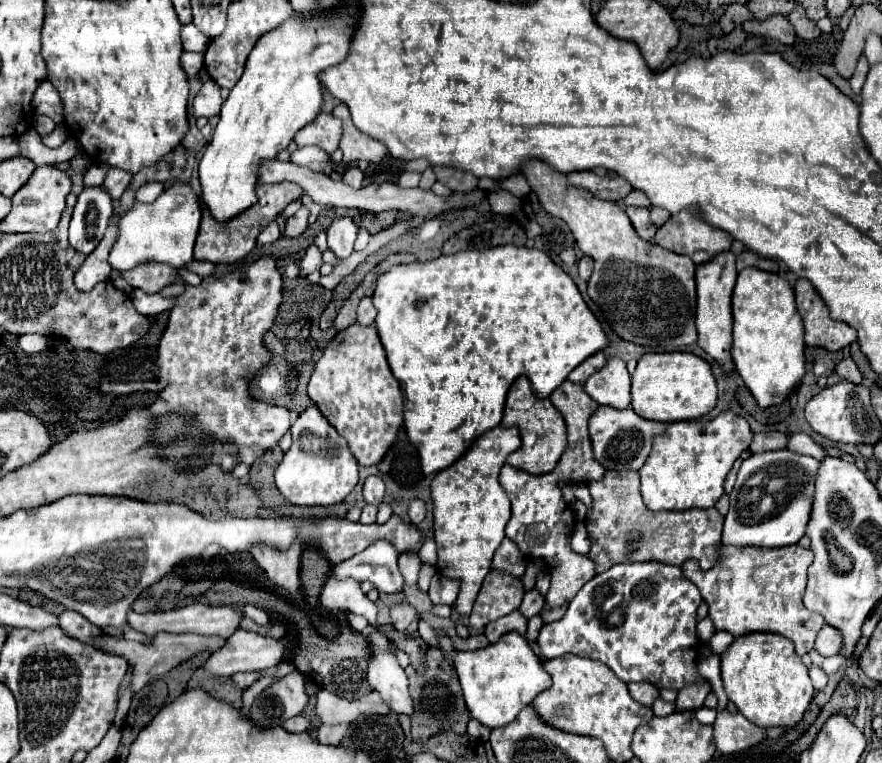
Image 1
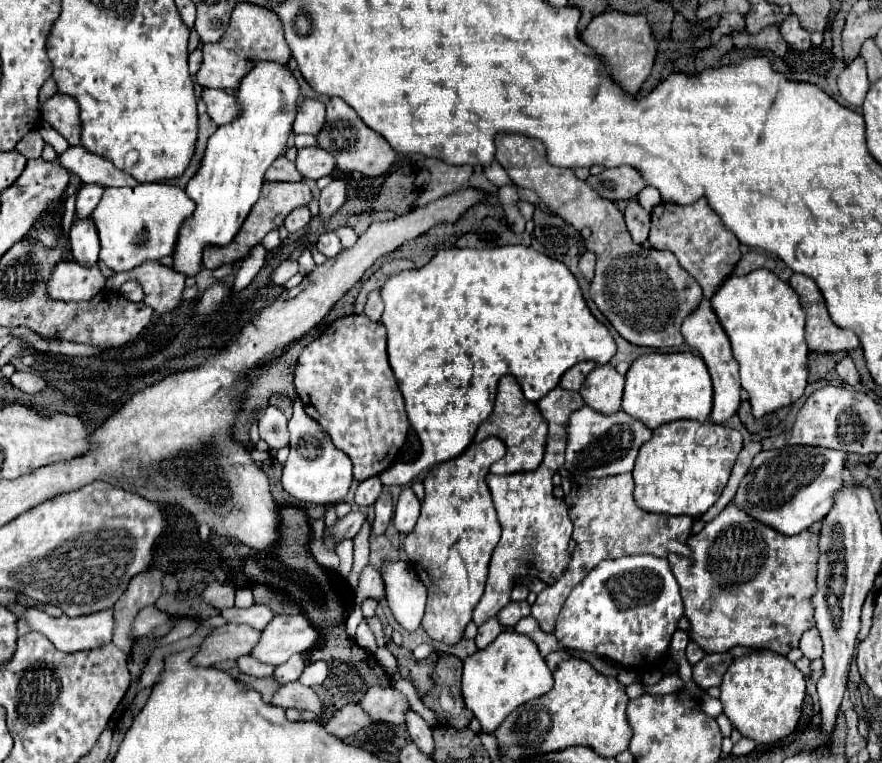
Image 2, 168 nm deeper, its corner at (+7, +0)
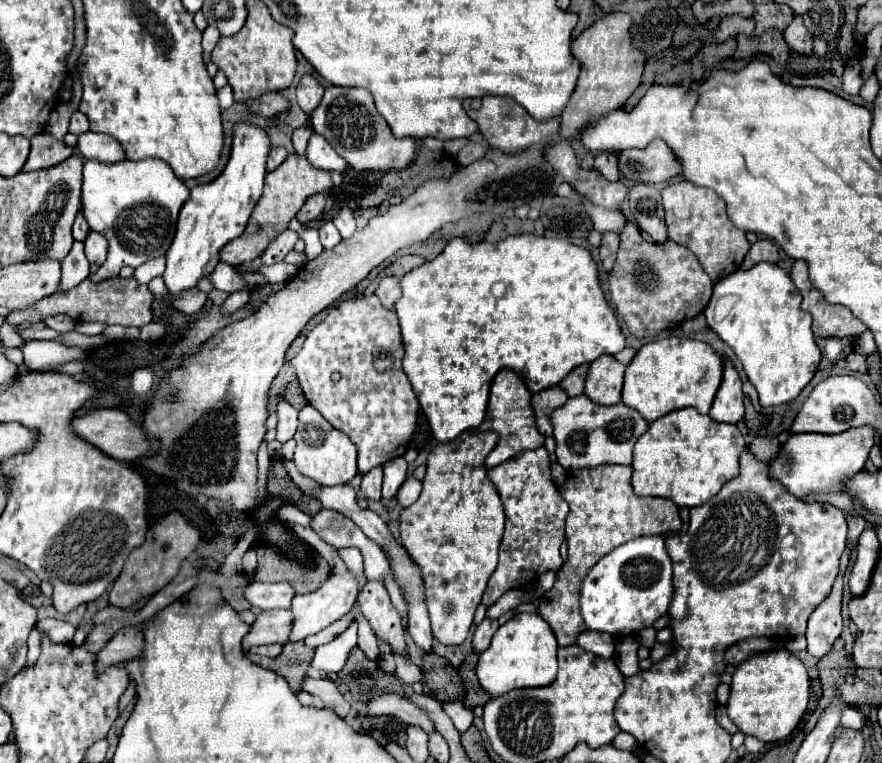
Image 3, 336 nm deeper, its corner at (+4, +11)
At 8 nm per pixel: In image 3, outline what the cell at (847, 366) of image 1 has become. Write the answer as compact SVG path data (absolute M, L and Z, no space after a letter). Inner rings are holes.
M852 352L852 354L848 354L848 358L846 358L846 364L848 364L848 368L852 370L852 372L858 372L858 374L866 374L866 356L862 356L862 354L858 354L858 352Z

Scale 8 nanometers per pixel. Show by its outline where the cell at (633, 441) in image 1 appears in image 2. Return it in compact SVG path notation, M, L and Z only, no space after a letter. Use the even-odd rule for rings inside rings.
M581 407L571 413L567 423L567 449L565 449L565 469L575 475L587 477L609 477L619 473L633 471L637 451L643 443L651 439L651 429L647 429L641 421L629 417L623 411L613 415L603 415L593 411L591 407Z

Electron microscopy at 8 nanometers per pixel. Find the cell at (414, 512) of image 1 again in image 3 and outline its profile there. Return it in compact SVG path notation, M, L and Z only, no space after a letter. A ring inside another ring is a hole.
M410 476L410 478L404 480L404 484L400 486L400 490L396 492L396 500L400 502L402 508L408 508L408 506L412 506L418 500L420 492L422 492L422 482Z

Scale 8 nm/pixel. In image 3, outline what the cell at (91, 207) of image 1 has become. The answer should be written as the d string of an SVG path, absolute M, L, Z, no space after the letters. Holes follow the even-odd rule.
M90 230L86 240L84 240L84 252L86 252L86 258L88 262L94 262L94 264L102 264L106 260L106 248L108 248L108 242L102 234Z

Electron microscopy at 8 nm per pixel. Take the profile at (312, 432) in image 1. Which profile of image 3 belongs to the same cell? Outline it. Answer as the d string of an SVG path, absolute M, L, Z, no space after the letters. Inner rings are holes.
M310 404L300 410L300 424L296 430L296 452L294 452L294 464L298 472L306 478L316 480L322 486L338 486L350 482L356 474L356 446L350 442L346 434L342 434L336 428L330 428L328 422L322 418L322 414L312 408Z

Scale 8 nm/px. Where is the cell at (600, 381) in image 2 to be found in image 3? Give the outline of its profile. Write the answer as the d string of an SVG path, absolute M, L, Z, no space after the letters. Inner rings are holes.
M602 356L590 364L584 394L596 404L618 404L624 382L624 364L614 356Z

